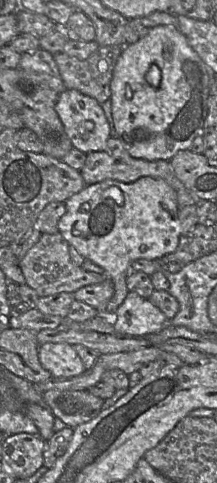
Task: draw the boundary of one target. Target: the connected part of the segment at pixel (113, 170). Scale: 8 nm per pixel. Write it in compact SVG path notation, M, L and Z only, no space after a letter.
M110 137L104 151L90 152L86 156L86 161L80 173L86 185L92 185L104 180L116 180L122 183L132 183L142 177L154 177L164 180L173 189L179 204L179 208L188 205L197 205L201 201L193 192L188 190L184 184L176 177L174 170L168 160L147 161L133 158L123 143L118 138Z

